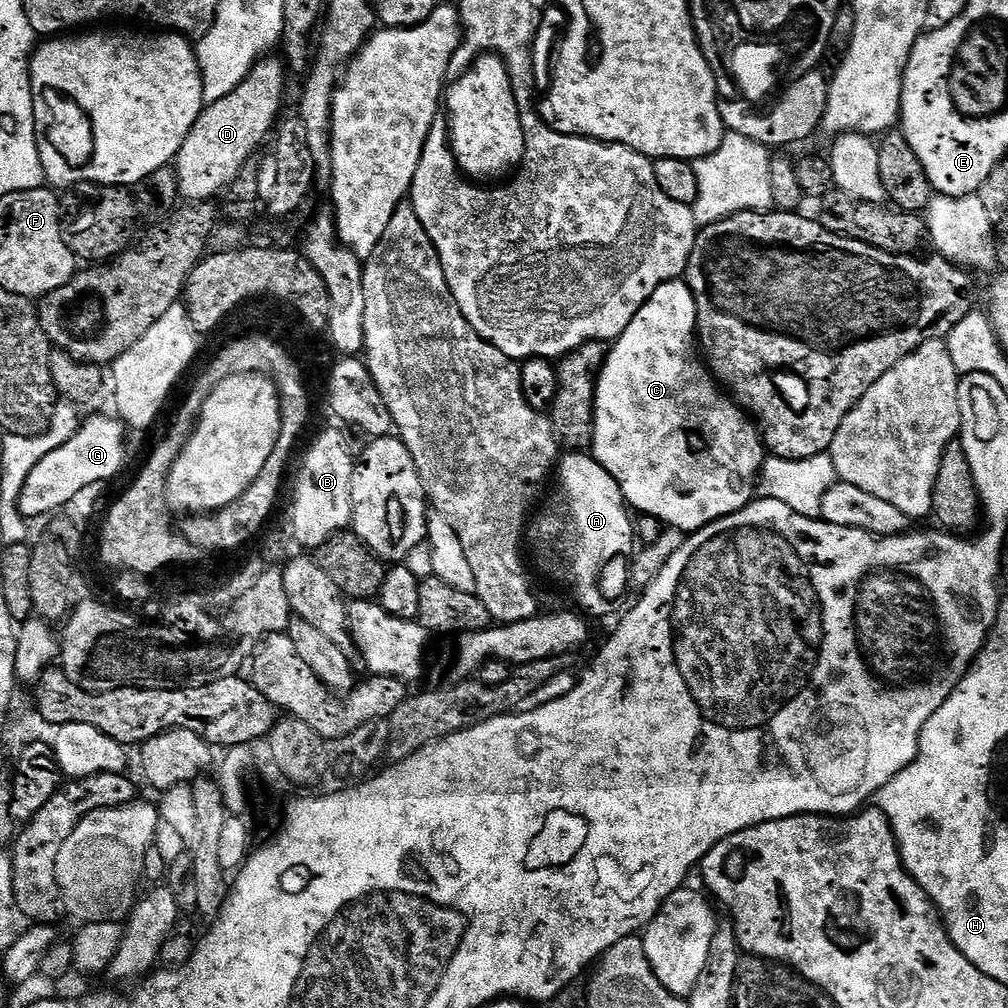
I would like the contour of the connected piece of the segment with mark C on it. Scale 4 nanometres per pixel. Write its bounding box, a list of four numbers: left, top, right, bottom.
[590,279,766,534]

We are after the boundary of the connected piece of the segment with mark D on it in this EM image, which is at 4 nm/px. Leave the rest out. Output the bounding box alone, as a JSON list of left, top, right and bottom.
[174,54,286,202]

